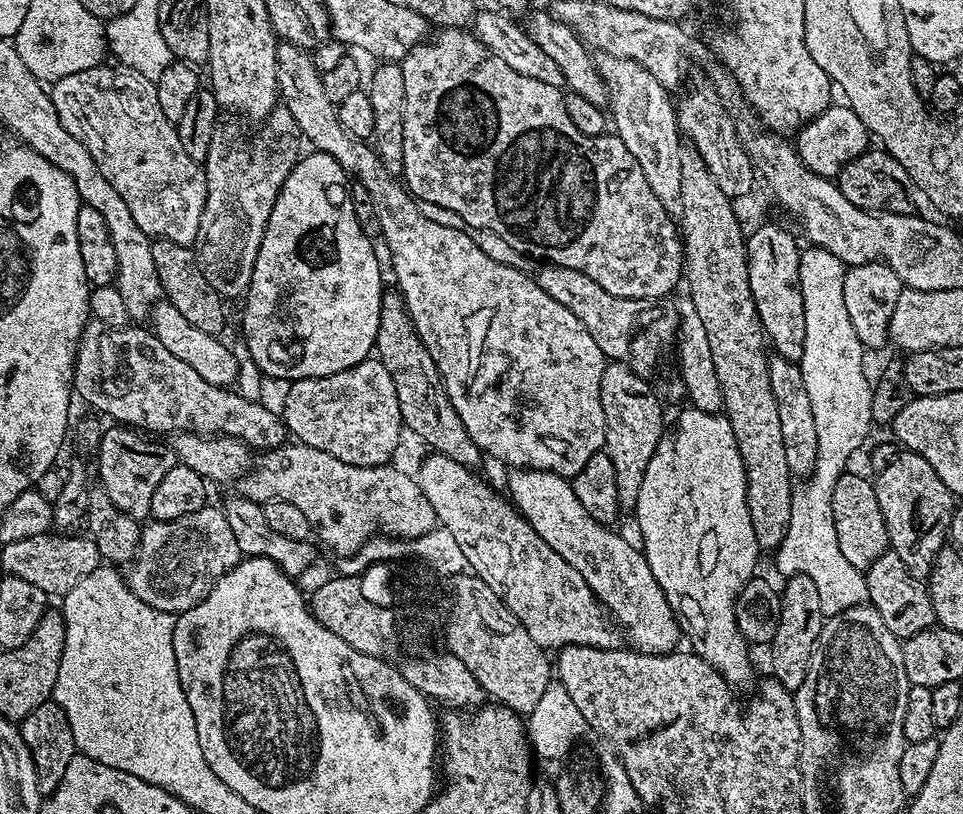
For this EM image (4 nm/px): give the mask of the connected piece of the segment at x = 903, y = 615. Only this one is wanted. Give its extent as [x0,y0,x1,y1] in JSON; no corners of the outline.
[866,550,936,641]

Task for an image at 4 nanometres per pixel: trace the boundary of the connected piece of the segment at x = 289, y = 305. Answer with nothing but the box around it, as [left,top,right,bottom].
[244,151,380,382]

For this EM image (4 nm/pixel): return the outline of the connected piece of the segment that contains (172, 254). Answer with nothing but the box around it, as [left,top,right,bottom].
[151,238,224,334]

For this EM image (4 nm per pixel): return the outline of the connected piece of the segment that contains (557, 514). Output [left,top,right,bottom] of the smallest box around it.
[506,470,682,656]

